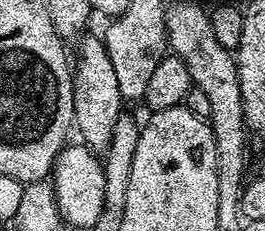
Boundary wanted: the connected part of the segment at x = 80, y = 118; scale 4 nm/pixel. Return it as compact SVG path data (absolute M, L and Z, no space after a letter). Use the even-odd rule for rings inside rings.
M103 38L79 40L80 52L74 55L74 127L85 144L93 152L100 153L107 148L114 133L115 122L122 114L122 100L118 89L118 77L114 73L114 65L110 65L110 53L106 53Z

